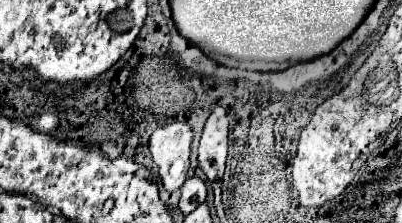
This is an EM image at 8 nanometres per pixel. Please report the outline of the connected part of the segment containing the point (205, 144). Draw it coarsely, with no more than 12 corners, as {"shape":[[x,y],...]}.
{"shape":[[227,111],[209,115],[199,143],[199,167],[221,203],[227,159]]}

